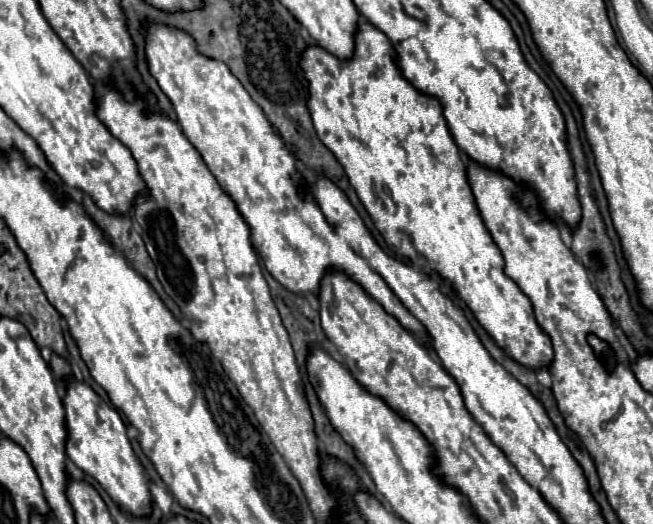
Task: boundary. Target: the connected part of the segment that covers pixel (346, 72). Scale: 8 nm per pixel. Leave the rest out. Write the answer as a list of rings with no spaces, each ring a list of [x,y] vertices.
[[[370,22],[358,24],[354,42],[354,54],[346,60],[340,60],[318,44],[306,46],[306,52],[302,52],[302,72],[306,72],[310,84],[310,100],[306,106],[310,108],[318,138],[344,166],[360,202],[394,252],[404,254],[416,266],[436,270],[444,280],[450,280],[460,300],[470,306],[476,320],[510,358],[528,368],[548,366],[552,360],[550,338],[538,326],[530,300],[522,294],[516,282],[504,274],[504,258],[480,218],[468,186],[466,162],[450,136],[440,102],[432,96],[420,94],[400,74],[388,38]]]

